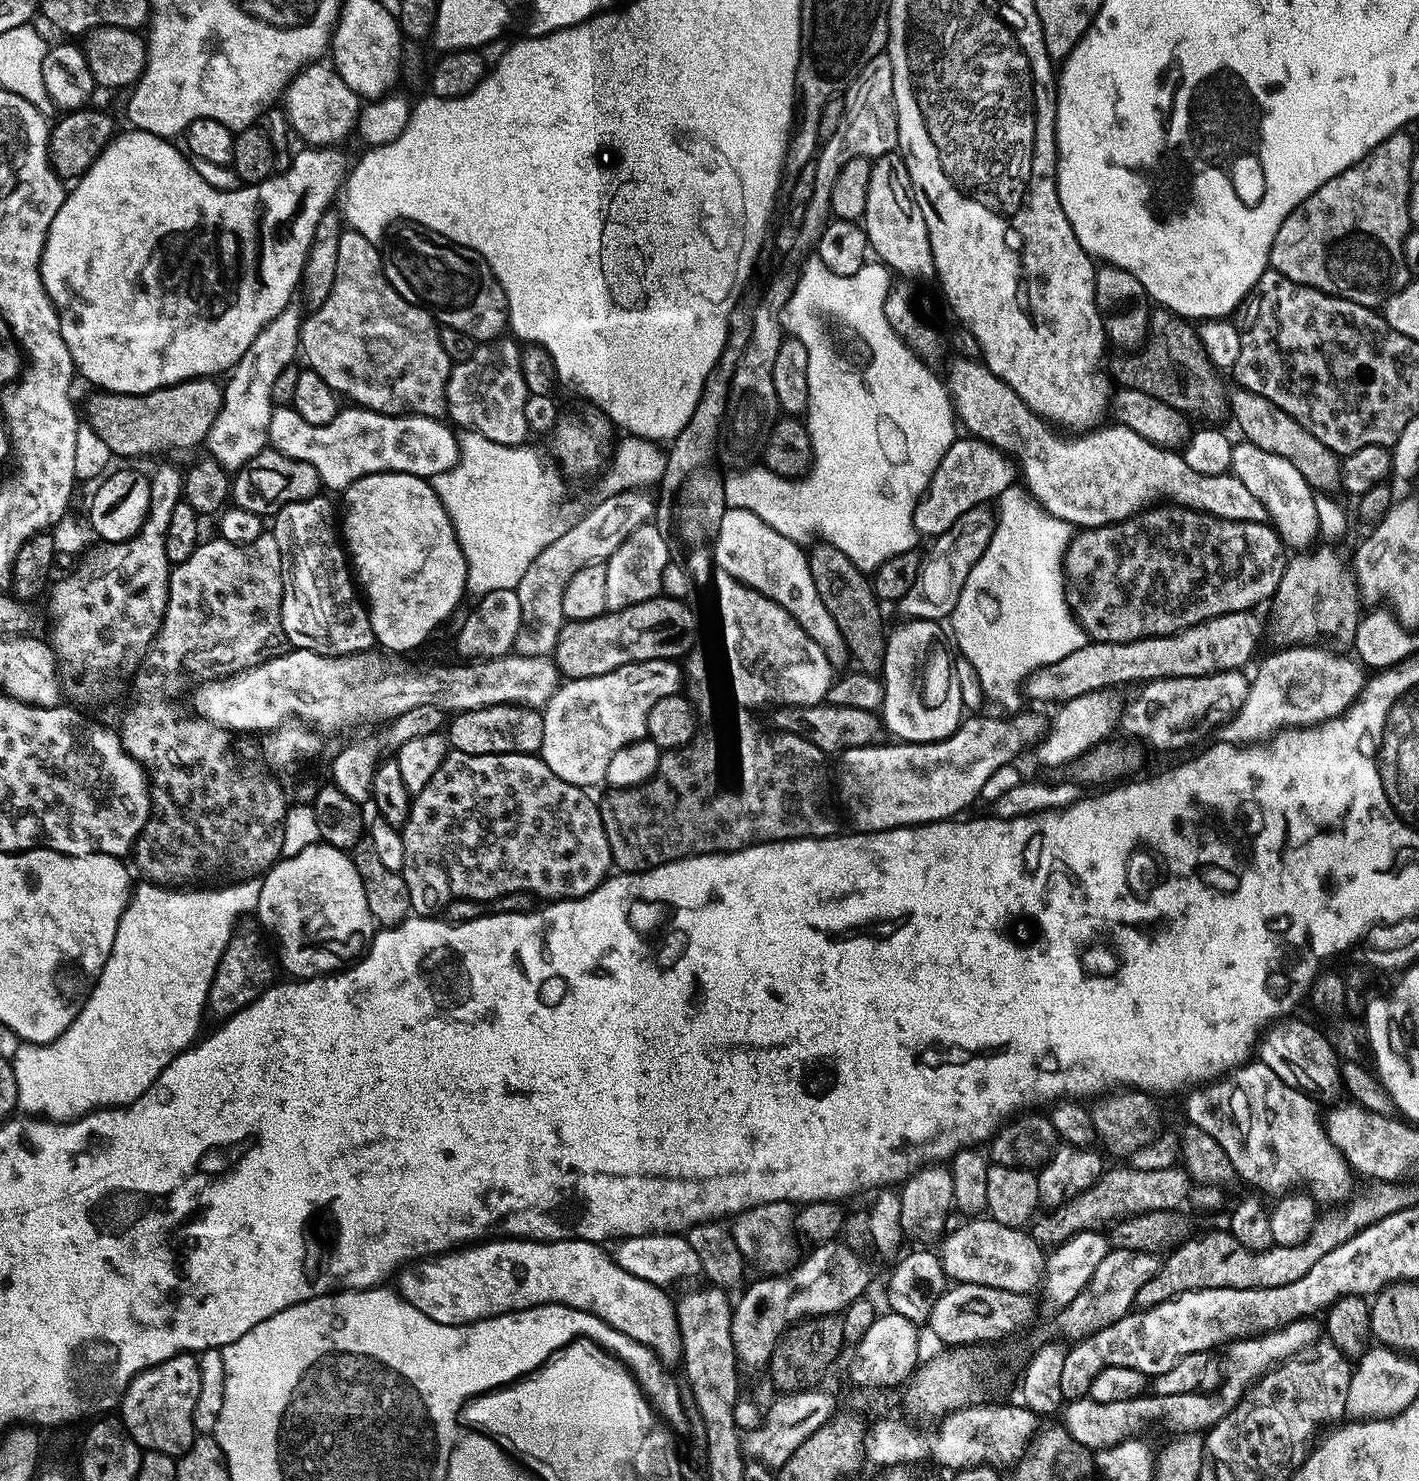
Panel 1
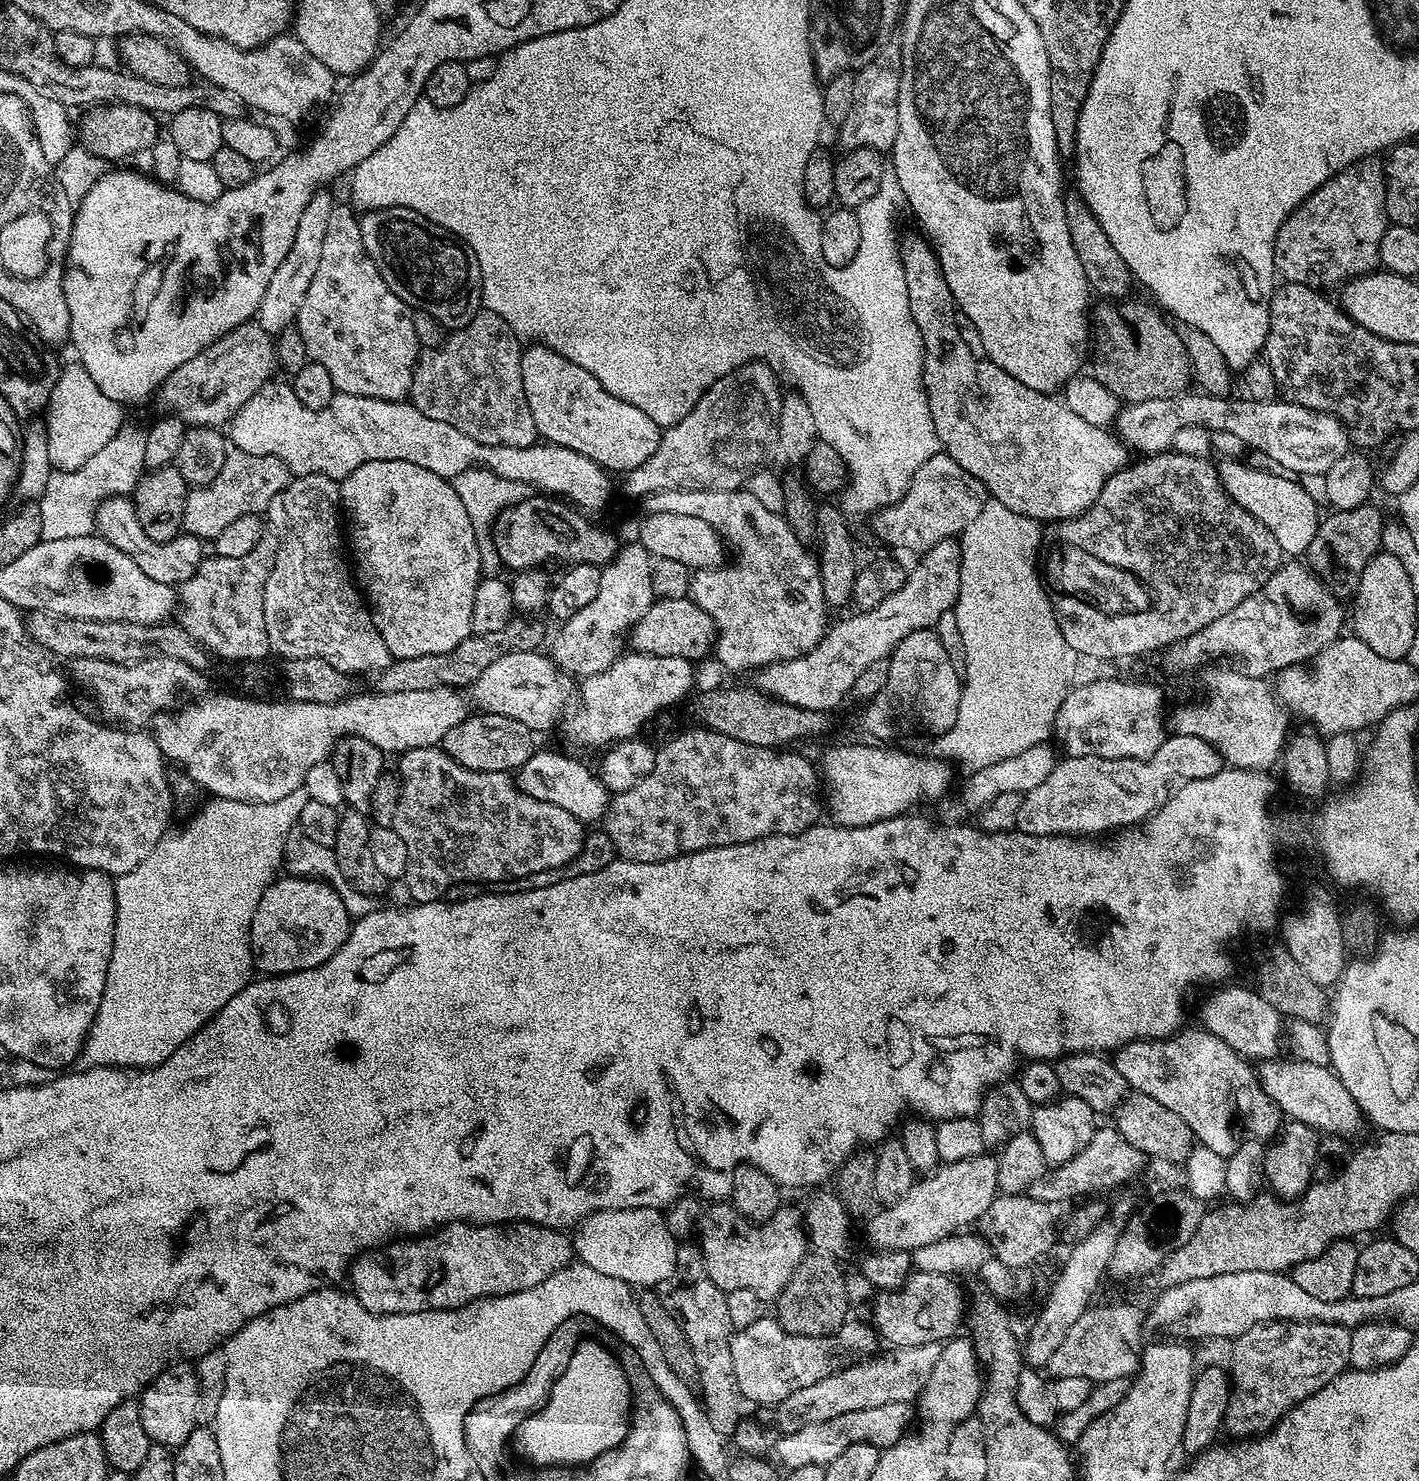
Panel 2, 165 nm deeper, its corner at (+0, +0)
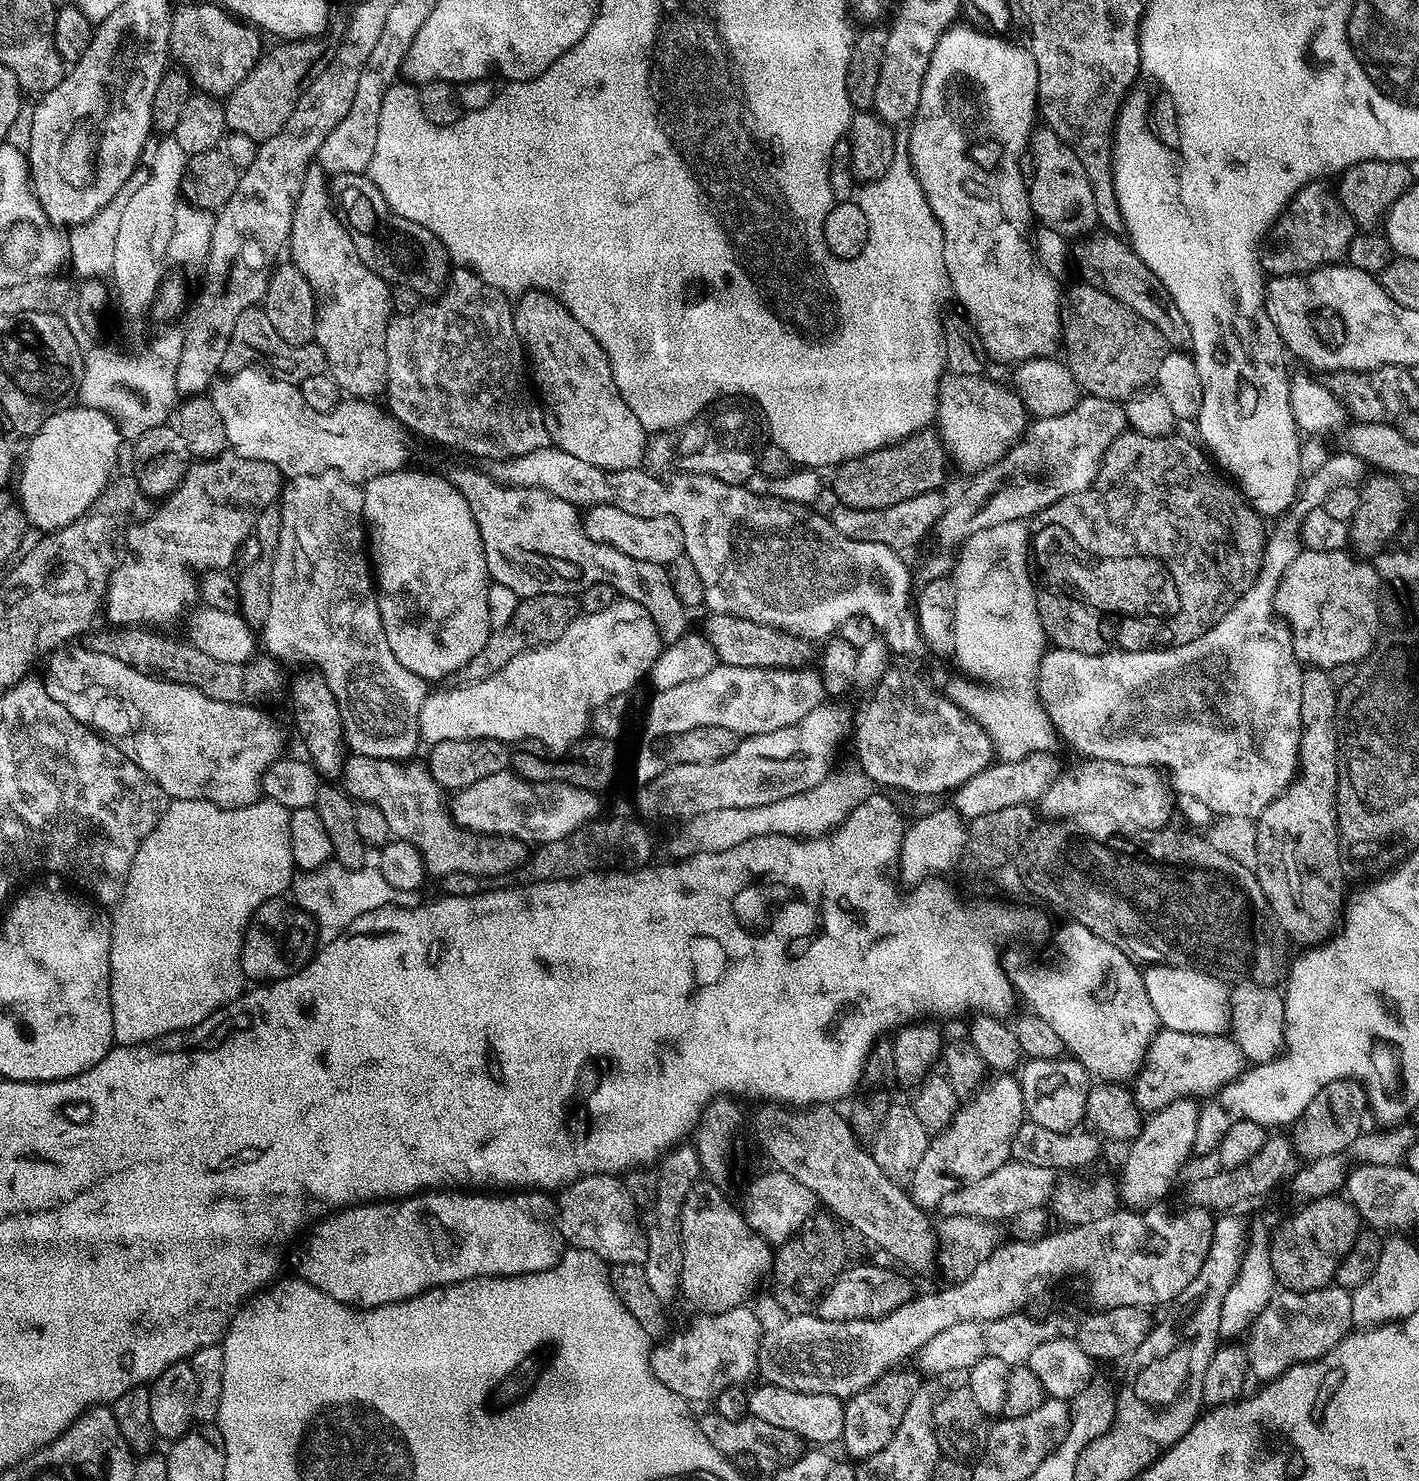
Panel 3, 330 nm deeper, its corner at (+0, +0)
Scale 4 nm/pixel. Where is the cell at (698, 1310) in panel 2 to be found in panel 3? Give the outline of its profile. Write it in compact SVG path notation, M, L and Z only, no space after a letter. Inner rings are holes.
M678 1146L667 1153L659 1161L657 1178L657 1200L650 1209L652 1221L646 1224L645 1260L646 1282L650 1282L650 1290L658 1294L660 1301L666 1306L671 1300L681 1295L680 1271L682 1270L682 1238L680 1237L680 1215L686 1202L686 1194L701 1179L700 1159L695 1147Z

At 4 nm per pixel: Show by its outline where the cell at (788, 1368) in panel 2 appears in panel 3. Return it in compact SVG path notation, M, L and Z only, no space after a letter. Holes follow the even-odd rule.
M741 1306L725 1312L713 1312L701 1315L701 1320L696 1321L685 1332L673 1335L665 1342L660 1342L652 1348L652 1369L661 1382L674 1394L678 1394L683 1400L695 1402L695 1400L711 1401L723 1388L747 1385L751 1376L757 1375L756 1355L760 1349L760 1337L762 1327L760 1320L751 1312L751 1307Z

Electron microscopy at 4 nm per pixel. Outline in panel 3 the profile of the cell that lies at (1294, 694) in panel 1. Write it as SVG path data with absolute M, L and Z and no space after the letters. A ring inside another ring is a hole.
M1085 759L1079 762L1070 770L1065 769L1038 802L1038 812L1040 808L1043 819L1065 820L1100 804L1105 818L1112 819L1113 816L1120 824L1129 824L1140 832L1151 834L1169 823L1167 820L1172 812L1174 816L1173 789L1155 767L1122 766L1109 760Z

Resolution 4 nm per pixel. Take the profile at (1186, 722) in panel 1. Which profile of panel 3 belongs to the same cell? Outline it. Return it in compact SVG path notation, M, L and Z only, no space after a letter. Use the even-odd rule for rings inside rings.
M1039 751L1032 752L1021 760L1006 760L989 764L988 767L981 770L978 774L974 774L974 778L970 778L965 784L955 789L955 809L966 821L971 822L982 814L991 814L993 810L1003 810L1005 806L1018 806L1019 804L1035 805L1046 794L1047 788L1057 780L1057 777L1062 772L1060 760L1054 755L1051 751Z

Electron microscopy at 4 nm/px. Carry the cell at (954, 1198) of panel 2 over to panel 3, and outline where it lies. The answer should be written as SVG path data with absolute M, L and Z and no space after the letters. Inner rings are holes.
M1000 1074L995 1079L992 1085L981 1087L971 1099L957 1107L945 1132L935 1133L929 1139L926 1154L910 1183L912 1201L919 1208L939 1209L943 1196L961 1186L962 1182L985 1178L1010 1160L1012 1139L1026 1120L1022 1090L1015 1075Z

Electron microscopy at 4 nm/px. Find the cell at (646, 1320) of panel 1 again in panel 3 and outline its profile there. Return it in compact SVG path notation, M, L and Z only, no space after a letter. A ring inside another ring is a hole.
M425 1190L415 1196L401 1198L395 1202L361 1202L355 1206L342 1208L331 1213L329 1220L321 1219L316 1229L311 1229L312 1237L308 1240L308 1249L300 1260L299 1279L314 1285L330 1298L353 1308L367 1310L380 1308L383 1304L401 1304L404 1300L413 1300L431 1288L443 1288L463 1280L473 1280L483 1276L525 1276L542 1270L550 1270L558 1263L565 1251L566 1243L560 1234L558 1223L558 1204L551 1195L540 1190L516 1190L511 1194L476 1194L467 1196L464 1190Z

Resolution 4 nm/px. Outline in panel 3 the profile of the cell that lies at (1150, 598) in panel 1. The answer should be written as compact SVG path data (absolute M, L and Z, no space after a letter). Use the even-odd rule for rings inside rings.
M1125 430L1118 438L1114 438L1114 442L1110 442L1106 454L1100 460L1100 469L1097 472L1097 477L1094 478L1093 484L1088 489L1082 490L1080 493L1070 494L1058 502L1046 506L1037 516L1031 517L1030 530L1040 530L1048 522L1062 524L1074 534L1074 538L1084 548L1100 554L1100 634L1098 634L1094 618L1086 610L1082 610L1078 604L1072 604L1070 600L1064 600L1062 596L1056 596L1056 594L1044 594L1042 598L1036 598L1038 614L1044 627L1044 635L1055 647L1074 650L1075 652L1085 652L1086 654L1106 652L1111 648L1121 652L1177 648L1186 642L1194 642L1194 638L1198 638L1207 628L1217 624L1236 604L1236 599L1247 588L1252 587L1256 583L1256 575L1259 574L1260 564L1264 560L1264 545L1266 543L1265 521L1260 513L1252 507L1239 487L1209 459L1205 449L1199 443L1196 444L1191 444L1186 437L1178 436L1178 434L1164 437L1146 437L1140 432Z

